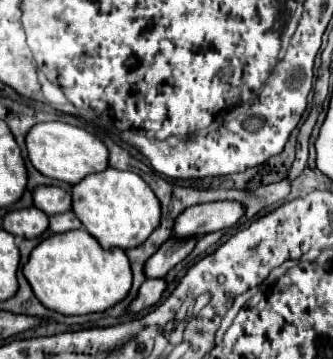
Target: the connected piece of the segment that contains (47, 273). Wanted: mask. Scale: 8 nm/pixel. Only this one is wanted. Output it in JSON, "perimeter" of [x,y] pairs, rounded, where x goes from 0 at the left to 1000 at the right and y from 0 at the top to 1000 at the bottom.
{"perimeter":[[[255,638],[159,649],[93,699],[69,766],[141,861],[189,877],[291,872],[357,844],[393,805],[393,744],[369,705],[369,694],[309,694]]]}

